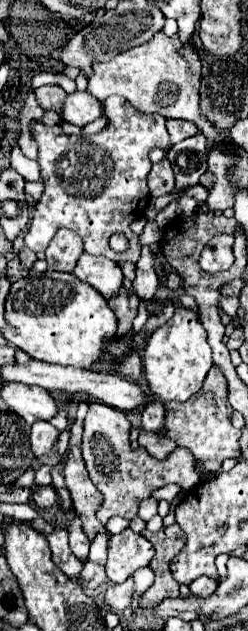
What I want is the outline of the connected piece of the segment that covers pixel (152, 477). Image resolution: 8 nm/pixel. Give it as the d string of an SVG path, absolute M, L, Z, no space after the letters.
M89 403L89 413L85 417L83 427L81 451L93 485L99 487L99 491L103 493L103 503L97 511L97 517L103 525L115 515L133 519L137 515L139 503L151 497L151 493L163 485L177 483L183 491L189 491L191 487L195 487L195 483L201 481L199 473L195 471L195 457L189 451L177 447L167 459L157 461L149 453L137 453L131 449L129 431L131 423L123 411L111 409L103 403Z

